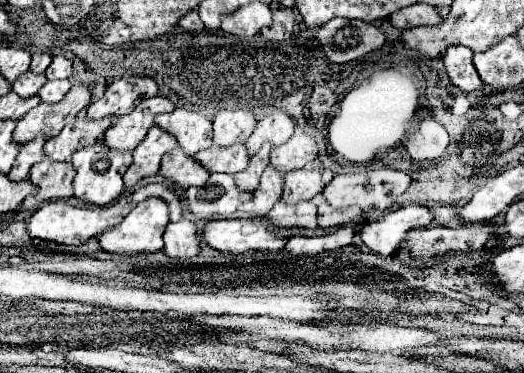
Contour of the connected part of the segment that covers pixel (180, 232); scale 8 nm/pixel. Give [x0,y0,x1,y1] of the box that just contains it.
[163,218,201,258]

